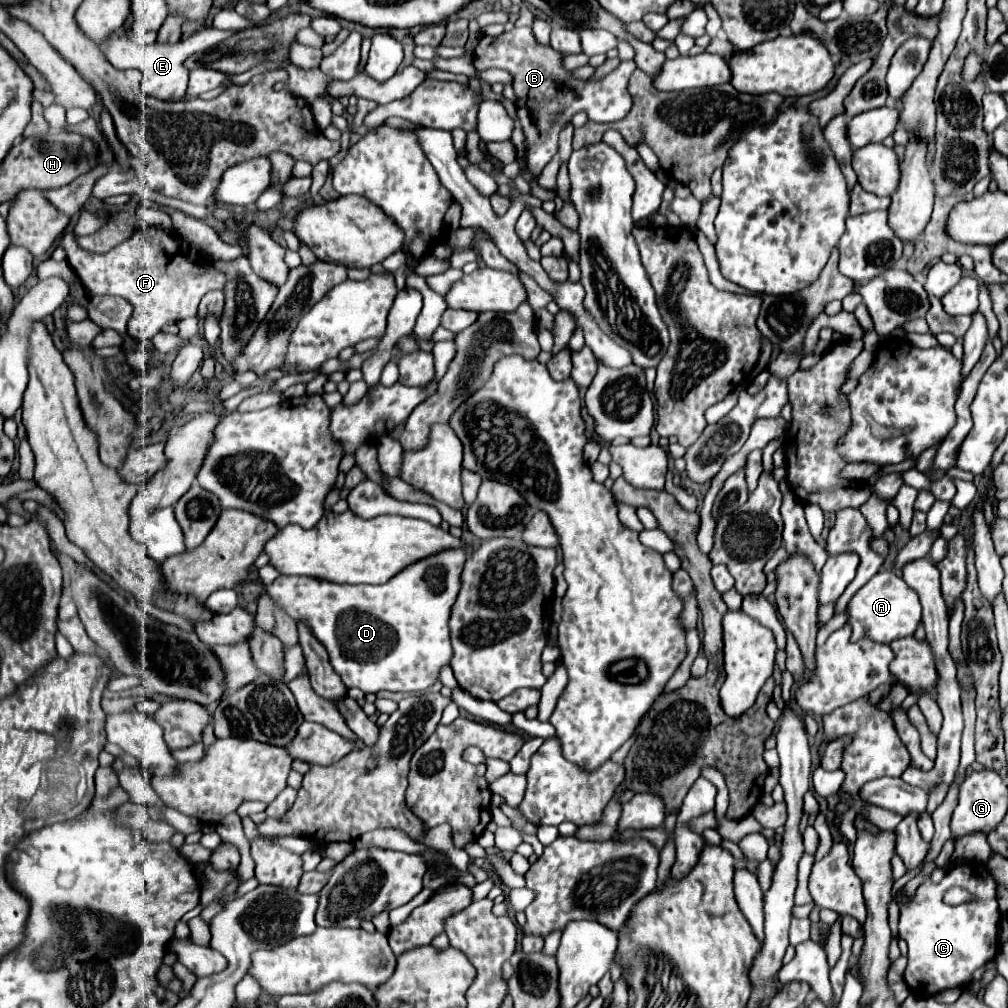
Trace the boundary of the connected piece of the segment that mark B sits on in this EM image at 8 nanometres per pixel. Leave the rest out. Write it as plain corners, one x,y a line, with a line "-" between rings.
516,27
508,33
502,33
490,39
490,45
484,49
482,39
474,53
474,67
478,71
486,69
506,69
514,75
514,93
518,97
518,119
522,123
524,135
528,139
528,171
538,179
542,169
558,153
558,133
572,119
574,113
586,111
592,121
618,121
628,115
632,107
632,97
628,93
628,77
636,69
634,61
620,63
610,75
602,81
578,81
570,71
562,69
562,53
542,47
536,43
530,27

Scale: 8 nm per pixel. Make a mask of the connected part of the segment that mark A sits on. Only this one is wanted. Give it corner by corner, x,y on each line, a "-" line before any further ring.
880,571
862,589
858,589
852,601
848,603
848,613
850,613
848,623
852,625
854,631
852,641
866,635
876,643
892,643
894,639
914,635
922,621
922,607
918,601
918,593
910,589
902,581
902,577
898,577
894,571

